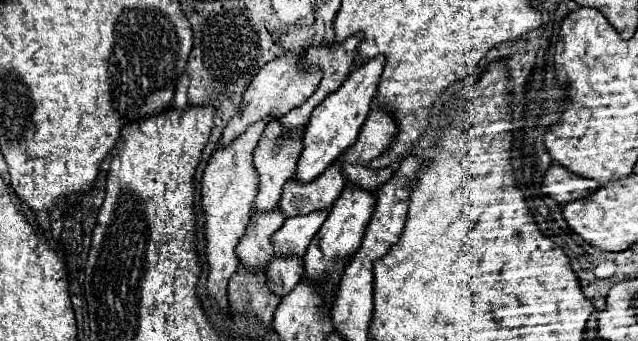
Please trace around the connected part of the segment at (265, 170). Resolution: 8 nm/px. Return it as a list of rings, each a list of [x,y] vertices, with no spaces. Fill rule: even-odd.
[[[273,120],[273,124],[267,124],[253,152],[253,166],[259,176],[259,192],[251,206],[253,212],[273,212],[283,184],[293,178],[293,164],[297,164],[301,140],[293,140],[289,148],[277,148],[277,136],[281,136],[281,122]]]

